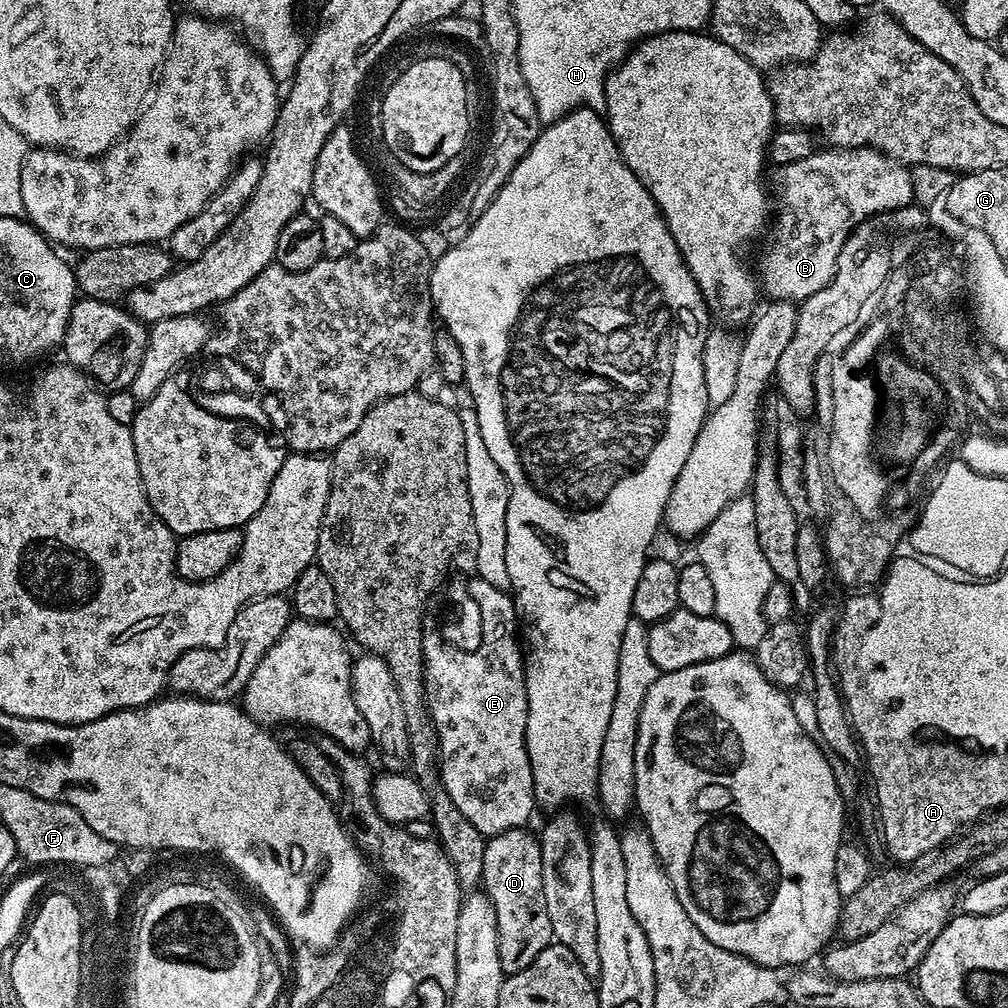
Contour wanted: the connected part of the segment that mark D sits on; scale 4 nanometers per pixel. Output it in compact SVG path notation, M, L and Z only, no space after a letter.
M515 828L497 836L487 837L486 854L482 858L482 888L490 898L496 915L496 929L498 930L498 962L502 966L505 976L518 974L518 970L526 970L530 962L546 946L553 943L550 914L546 914L546 894L542 894L542 850L540 841L524 828Z

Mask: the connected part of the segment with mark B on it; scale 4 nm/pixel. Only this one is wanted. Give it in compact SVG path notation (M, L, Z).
M825 147L823 150L817 150L810 154L810 158L802 158L802 162L790 162L789 164L781 164L775 169L776 171L776 192L774 188L774 227L771 229L772 241L768 244L768 253L760 260L760 268L758 267L758 284L766 297L772 300L788 300L793 302L802 302L806 298L810 298L814 294L818 294L818 290L822 290L832 280L833 274L836 273L836 263L838 262L838 254L840 248L852 235L852 229L856 228L863 220L872 220L879 217L885 212L901 208L907 204L913 203L913 183L911 171L899 160L891 160L885 156L883 152L878 152L874 148L834 148Z

